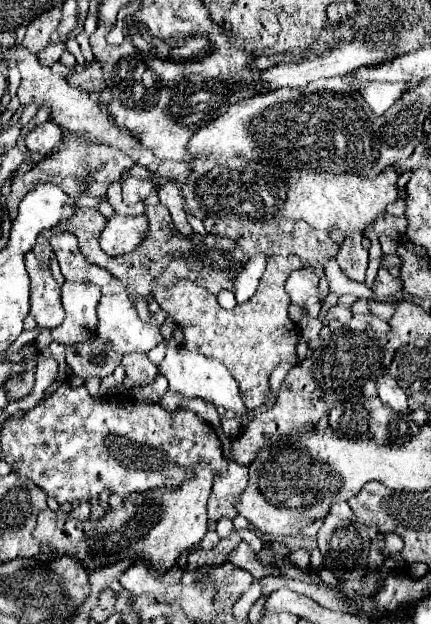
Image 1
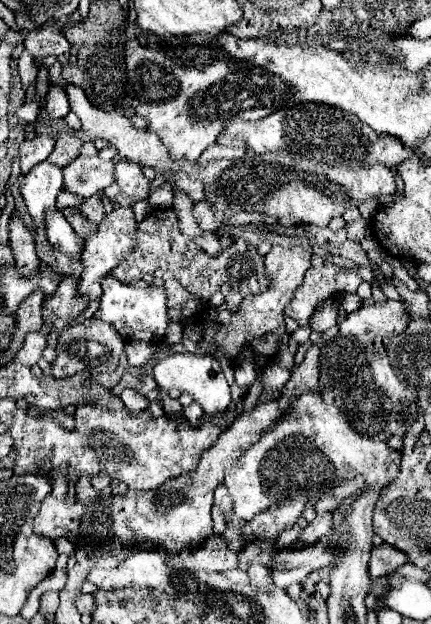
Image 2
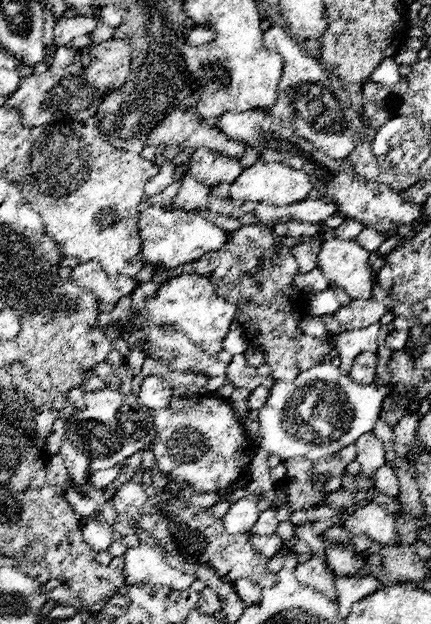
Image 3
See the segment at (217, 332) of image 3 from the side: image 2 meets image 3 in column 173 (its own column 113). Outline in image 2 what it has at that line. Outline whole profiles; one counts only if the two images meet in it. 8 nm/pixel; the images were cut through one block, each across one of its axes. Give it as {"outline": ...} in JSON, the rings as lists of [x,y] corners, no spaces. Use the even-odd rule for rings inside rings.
{"outline":[[[106,276],[102,278],[102,290],[104,296],[94,316],[102,322],[110,322],[126,342],[136,342],[136,340],[152,342],[152,336],[162,338],[166,334],[170,318],[166,314],[168,306],[166,306],[164,288],[134,288],[130,284],[120,284],[112,276]]]}

